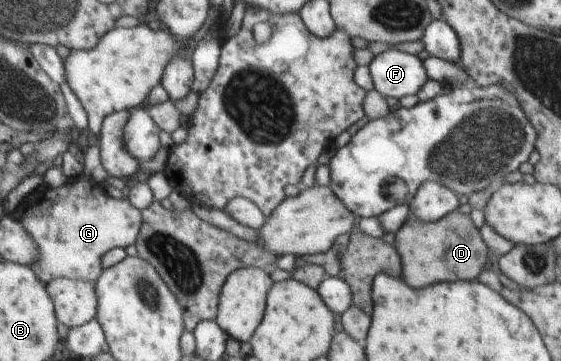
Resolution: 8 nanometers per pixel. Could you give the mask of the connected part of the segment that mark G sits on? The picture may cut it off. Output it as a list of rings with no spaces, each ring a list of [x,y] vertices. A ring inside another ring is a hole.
[[[85,176],[82,179],[70,179],[62,187],[56,188],[56,191],[49,188],[46,193],[42,194],[41,191],[35,190],[33,194],[37,195],[32,199],[32,206],[22,213],[20,221],[39,245],[40,250],[40,259],[28,267],[37,272],[37,275],[46,280],[46,283],[58,277],[64,277],[88,280],[94,284],[96,277],[100,277],[104,270],[100,267],[101,256],[114,247],[125,249],[128,245],[134,245],[137,240],[141,226],[141,211],[136,209],[126,196],[121,200],[112,198],[106,193],[104,186],[94,181],[87,181]]]

